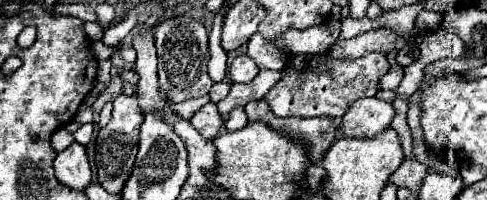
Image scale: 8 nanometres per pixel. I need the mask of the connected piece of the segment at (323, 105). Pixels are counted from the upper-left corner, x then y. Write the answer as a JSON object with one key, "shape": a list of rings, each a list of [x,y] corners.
{"shape":[[[380,52],[368,54],[356,62],[334,62],[334,66],[326,66],[320,60],[325,54],[298,54],[287,59],[282,70],[282,80],[270,90],[270,94],[266,94],[266,100],[270,102],[270,108],[276,116],[296,116],[296,118],[314,118],[314,116],[322,116],[322,118],[342,118],[342,114],[346,114],[346,110],[358,100],[358,98],[370,98],[378,92],[378,80],[386,74],[386,56],[382,56]]]}

